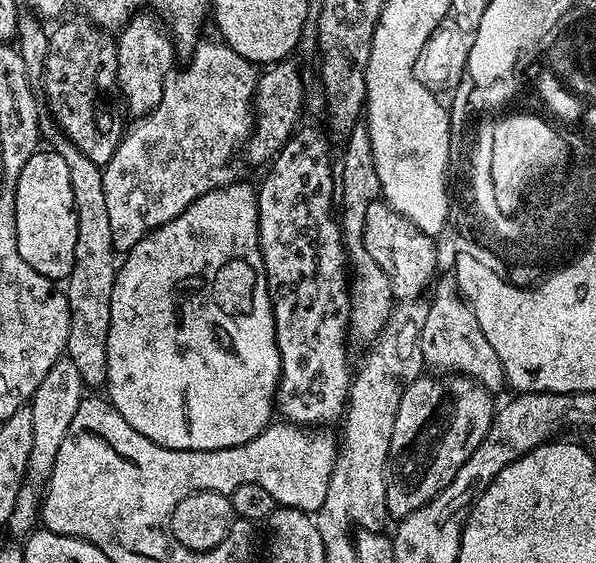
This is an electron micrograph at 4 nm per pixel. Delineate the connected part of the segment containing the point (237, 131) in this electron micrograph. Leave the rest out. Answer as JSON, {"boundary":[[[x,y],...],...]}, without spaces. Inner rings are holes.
{"boundary":[[[216,41],[217,43],[198,42],[188,56],[189,64],[186,67],[178,66],[176,69],[170,70],[165,77],[163,85],[163,97],[159,101],[159,105],[155,105],[155,109],[151,109],[146,115],[140,116],[136,120],[137,123],[133,128],[126,130],[121,137],[121,143],[115,149],[115,153],[111,157],[111,161],[104,164],[103,167],[103,193],[107,197],[107,214],[111,220],[111,241],[113,247],[118,253],[128,253],[132,247],[136,245],[143,236],[149,234],[159,225],[169,223],[175,217],[182,215],[186,209],[194,203],[199,197],[203,197],[209,191],[213,191],[217,187],[226,187],[228,183],[234,182],[238,178],[237,171],[232,167],[233,154],[237,150],[246,146],[251,130],[251,120],[254,118],[253,110],[253,94],[257,91],[257,79],[259,76],[258,68],[251,60],[243,58],[239,53],[235,53],[235,49],[231,49],[224,41]]]}

